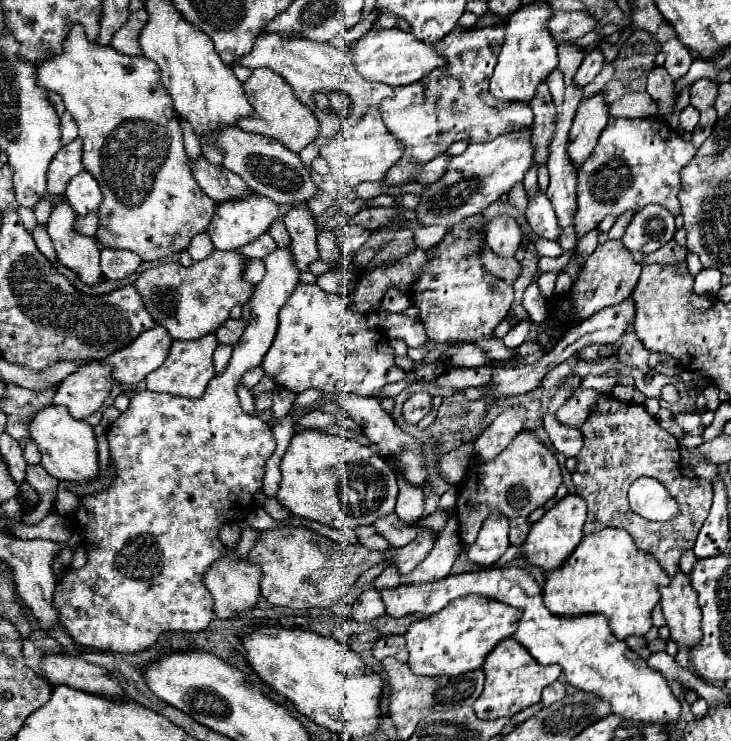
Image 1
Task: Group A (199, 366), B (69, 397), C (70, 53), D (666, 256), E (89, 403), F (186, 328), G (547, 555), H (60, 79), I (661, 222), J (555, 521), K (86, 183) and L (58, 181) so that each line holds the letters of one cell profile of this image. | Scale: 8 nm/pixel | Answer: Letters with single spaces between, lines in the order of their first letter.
A
B E
C H
D
F
G J
I
K
L

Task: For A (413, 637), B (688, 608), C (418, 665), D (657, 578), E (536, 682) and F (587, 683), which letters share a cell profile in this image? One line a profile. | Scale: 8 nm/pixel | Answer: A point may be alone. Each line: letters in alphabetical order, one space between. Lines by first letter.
A C
B
D
E
F

